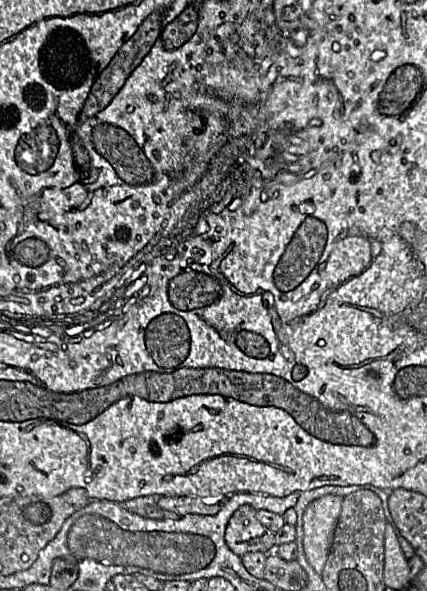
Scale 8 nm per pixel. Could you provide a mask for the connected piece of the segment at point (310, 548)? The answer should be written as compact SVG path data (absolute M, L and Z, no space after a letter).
M328 494L312 501L303 515L305 557L321 575L333 542L343 497Z

